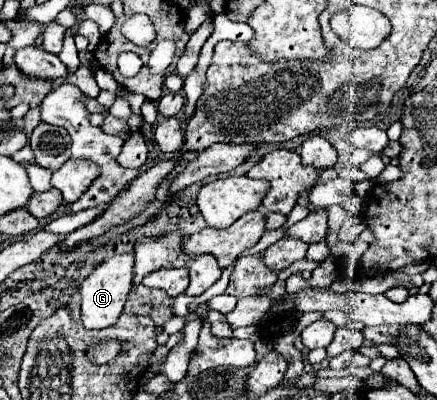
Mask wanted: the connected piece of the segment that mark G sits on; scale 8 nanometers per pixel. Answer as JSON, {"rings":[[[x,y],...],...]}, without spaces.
{"rings":[[[133,253],[113,255],[105,263],[101,263],[83,283],[81,283],[81,321],[85,329],[105,329],[117,323],[123,305],[127,301],[127,295],[131,291],[131,279],[133,279]]]}

